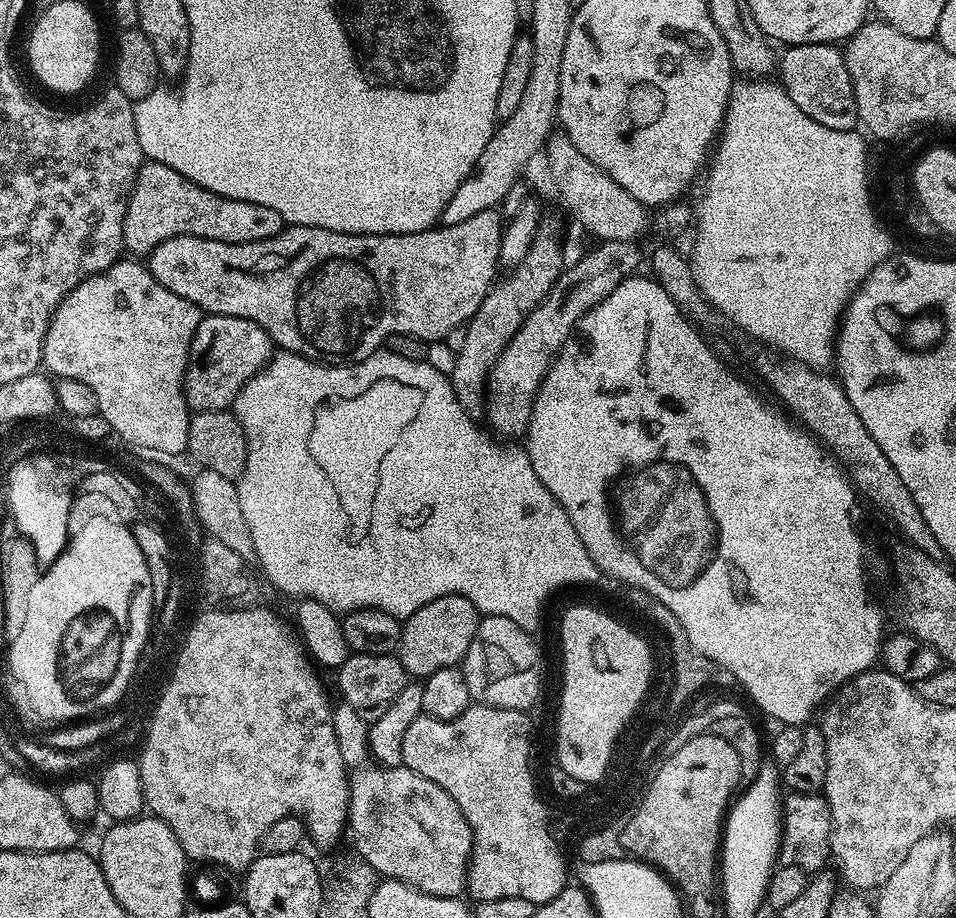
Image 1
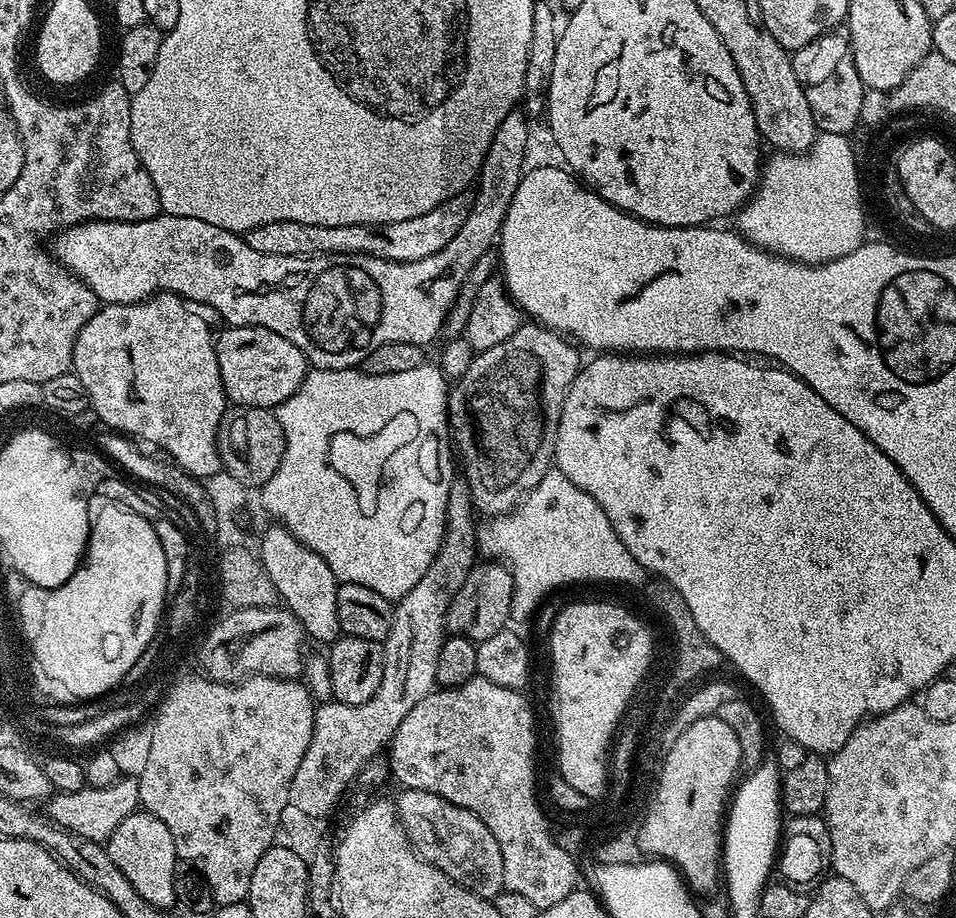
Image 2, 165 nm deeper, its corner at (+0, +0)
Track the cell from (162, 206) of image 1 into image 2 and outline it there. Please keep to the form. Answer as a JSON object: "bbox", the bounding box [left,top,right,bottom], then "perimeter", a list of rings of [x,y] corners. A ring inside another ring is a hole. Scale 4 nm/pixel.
{"bbox":[246,190,473,262],"perimeter":[[[465,190],[446,198],[434,210],[406,218],[406,222],[389,224],[359,224],[358,226],[318,226],[306,222],[266,222],[266,226],[254,226],[246,239],[250,250],[271,256],[321,256],[322,254],[366,254],[386,258],[394,262],[416,262],[418,258],[430,258],[447,246],[454,234],[462,230],[472,209],[473,193]]]}

